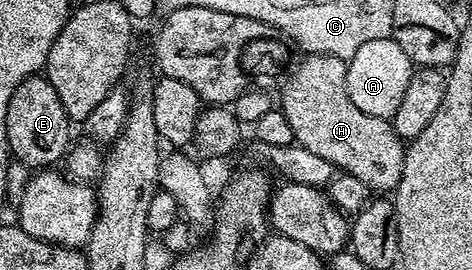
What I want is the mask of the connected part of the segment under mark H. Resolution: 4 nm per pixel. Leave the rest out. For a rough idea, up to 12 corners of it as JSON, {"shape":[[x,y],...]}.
{"shape":[[309,54],[278,98],[293,139],[393,193],[406,146],[350,100],[348,62]]}

